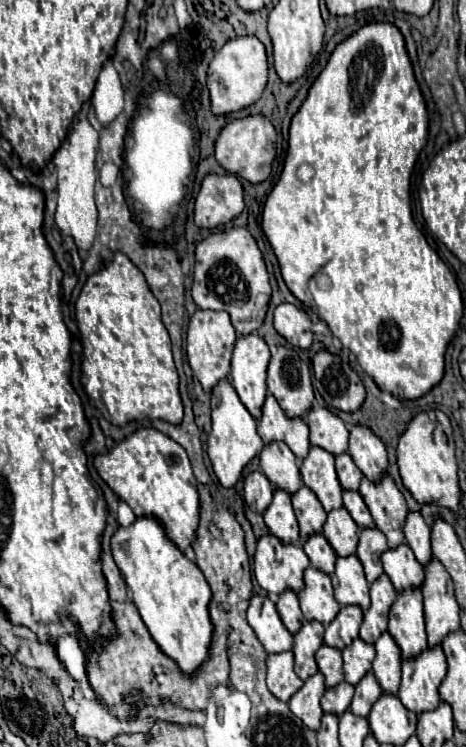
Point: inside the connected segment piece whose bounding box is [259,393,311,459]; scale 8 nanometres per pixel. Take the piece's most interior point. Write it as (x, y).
(274, 424)

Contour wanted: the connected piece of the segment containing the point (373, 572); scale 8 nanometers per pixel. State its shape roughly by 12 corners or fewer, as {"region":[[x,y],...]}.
{"region":[[381,529],[359,531],[357,557],[369,583],[383,573]]}

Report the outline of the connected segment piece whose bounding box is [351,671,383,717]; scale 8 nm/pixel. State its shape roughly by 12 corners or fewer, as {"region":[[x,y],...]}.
{"region":[[369,671],[351,701],[355,715],[369,715],[383,689]]}

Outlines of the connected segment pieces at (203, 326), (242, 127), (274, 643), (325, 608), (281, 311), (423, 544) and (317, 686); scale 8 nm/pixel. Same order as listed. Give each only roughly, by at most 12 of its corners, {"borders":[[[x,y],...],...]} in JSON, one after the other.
{"borders":[[[197,309],[187,359],[205,391],[229,375],[227,311]],[[265,115],[229,121],[215,159],[251,183],[267,179],[275,129]],[[253,595],[247,621],[267,653],[289,651],[293,635],[275,601]],[[307,567],[299,603],[305,619],[329,625],[341,609],[329,575]],[[291,303],[275,309],[275,329],[309,349],[311,317]],[[409,511],[403,531],[421,565],[433,557],[431,529],[419,511]],[[315,673],[289,699],[289,709],[309,729],[321,725],[325,677]]]}

